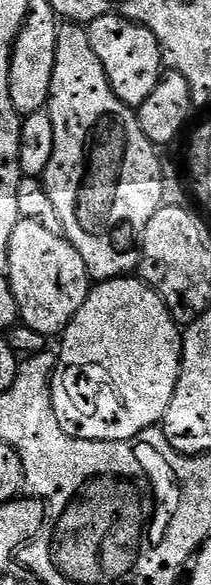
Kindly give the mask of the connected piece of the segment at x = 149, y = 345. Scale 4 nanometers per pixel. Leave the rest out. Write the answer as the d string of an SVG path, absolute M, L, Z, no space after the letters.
M138 277L96 282L62 339L51 400L57 425L69 437L94 443L125 441L162 420L179 380L183 341L180 324L152 287Z

